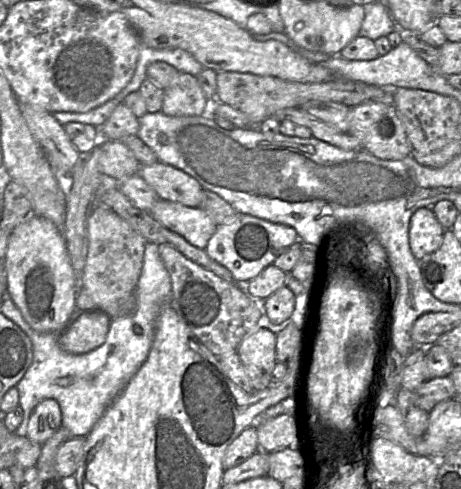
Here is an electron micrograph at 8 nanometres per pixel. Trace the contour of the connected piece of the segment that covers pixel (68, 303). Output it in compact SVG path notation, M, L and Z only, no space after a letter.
M33 214L12 231L5 257L8 294L29 325L39 332L62 329L76 308L77 277L63 230L49 219Z

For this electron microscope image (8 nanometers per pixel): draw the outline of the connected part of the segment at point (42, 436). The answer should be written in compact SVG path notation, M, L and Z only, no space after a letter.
M53 398L39 402L30 415L27 437L43 445L62 427L59 403Z

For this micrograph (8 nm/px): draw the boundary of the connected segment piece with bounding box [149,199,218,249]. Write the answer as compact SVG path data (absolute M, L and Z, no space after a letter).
M159 199L149 212L165 227L201 249L206 249L218 227L201 207L189 207L178 202Z

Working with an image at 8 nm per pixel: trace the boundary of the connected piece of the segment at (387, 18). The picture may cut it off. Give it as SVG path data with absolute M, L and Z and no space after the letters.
M375 1L365 7L365 17L359 30L362 37L376 40L395 31L395 21L385 2Z

